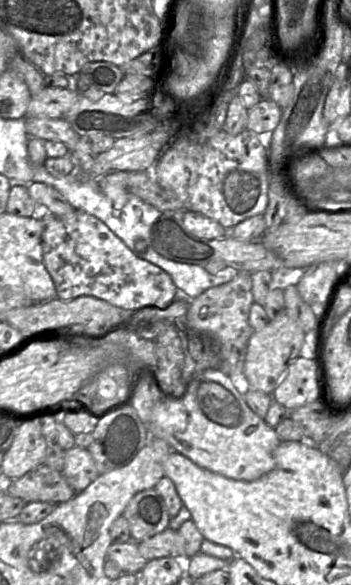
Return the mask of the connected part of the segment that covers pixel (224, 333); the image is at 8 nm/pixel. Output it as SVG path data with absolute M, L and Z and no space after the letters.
M239 271L230 282L212 287L197 296L189 304L186 315L188 326L198 332L210 335L221 355L220 369L236 374L236 365L242 352L246 352L248 342L254 332L249 324L249 315L254 298L251 273Z

